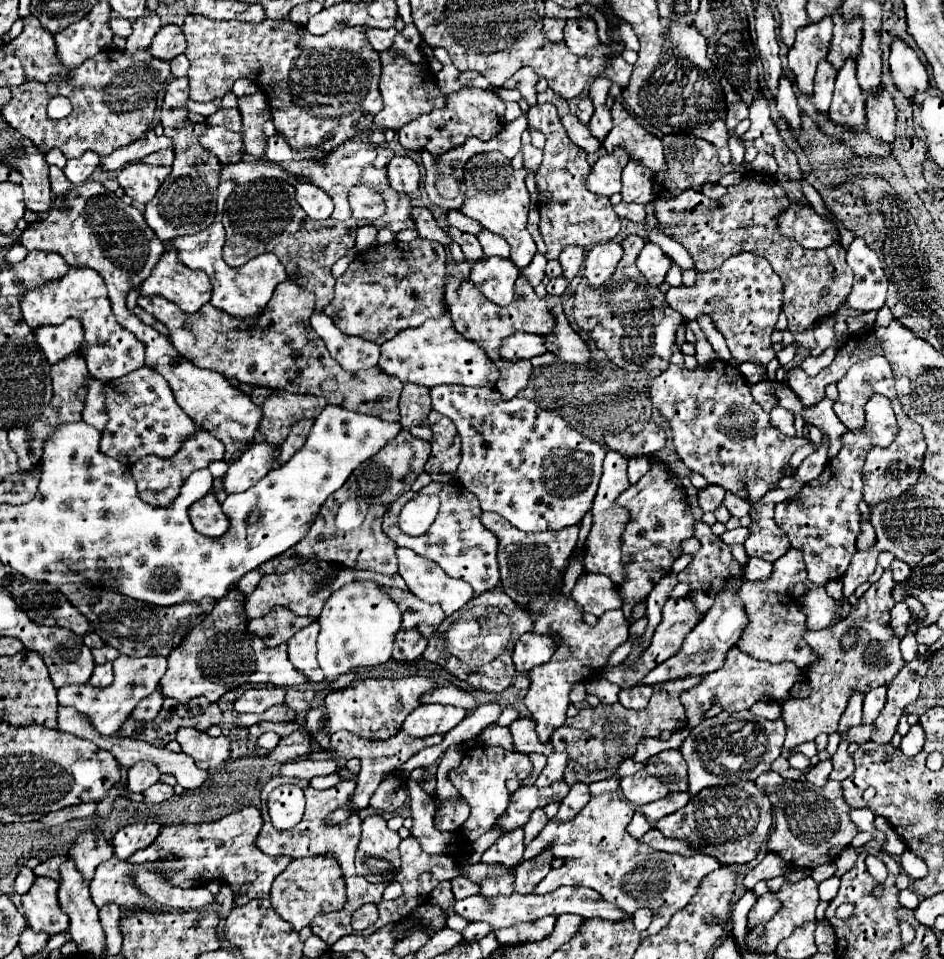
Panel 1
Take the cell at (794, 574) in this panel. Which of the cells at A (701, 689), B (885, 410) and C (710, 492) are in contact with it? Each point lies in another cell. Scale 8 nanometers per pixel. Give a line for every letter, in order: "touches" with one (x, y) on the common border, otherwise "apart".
A: touches (768, 660)
B: touches (802, 559)
C: apart

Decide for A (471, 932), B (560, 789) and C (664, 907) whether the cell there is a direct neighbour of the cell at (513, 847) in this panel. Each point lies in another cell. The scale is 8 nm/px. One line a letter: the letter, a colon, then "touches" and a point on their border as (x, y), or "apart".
A: apart
B: touches (513, 828)
C: touches (523, 852)

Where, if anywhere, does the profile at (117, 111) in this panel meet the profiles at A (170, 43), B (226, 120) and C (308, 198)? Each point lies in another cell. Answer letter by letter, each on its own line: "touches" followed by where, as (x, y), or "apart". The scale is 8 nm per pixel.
A: touches (156, 56)
B: apart
C: apart

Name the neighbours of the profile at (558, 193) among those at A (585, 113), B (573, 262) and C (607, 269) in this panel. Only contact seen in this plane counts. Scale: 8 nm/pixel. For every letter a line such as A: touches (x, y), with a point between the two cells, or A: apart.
A: apart
B: touches (569, 245)
C: touches (602, 240)

